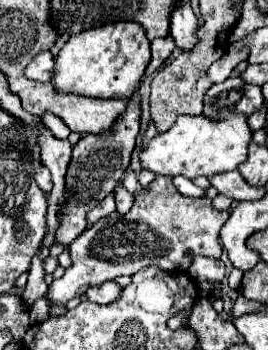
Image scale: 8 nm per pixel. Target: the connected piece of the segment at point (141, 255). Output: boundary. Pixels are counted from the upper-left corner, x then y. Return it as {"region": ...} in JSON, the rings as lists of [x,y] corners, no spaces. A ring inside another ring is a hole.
{"region":[[[158,176],[148,188],[136,194],[128,214],[112,212],[108,218],[100,218],[96,226],[90,226],[68,246],[72,266],[66,268],[60,280],[50,284],[46,298],[52,308],[66,310],[66,304],[72,298],[80,298],[90,286],[114,280],[116,276],[132,276],[144,266],[154,264],[168,272],[186,272],[194,256],[220,258],[222,246],[218,232],[228,216],[230,212],[226,210],[214,210],[212,200],[184,196],[170,178]]]}

